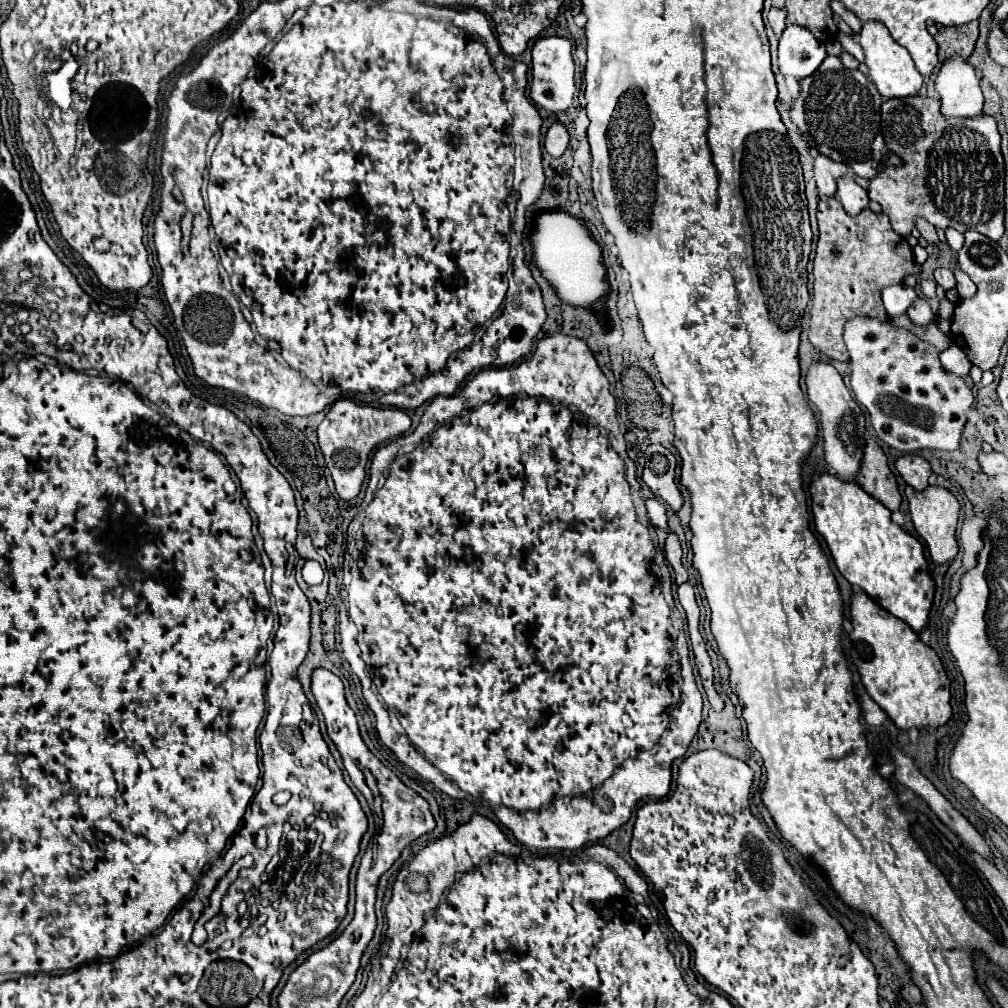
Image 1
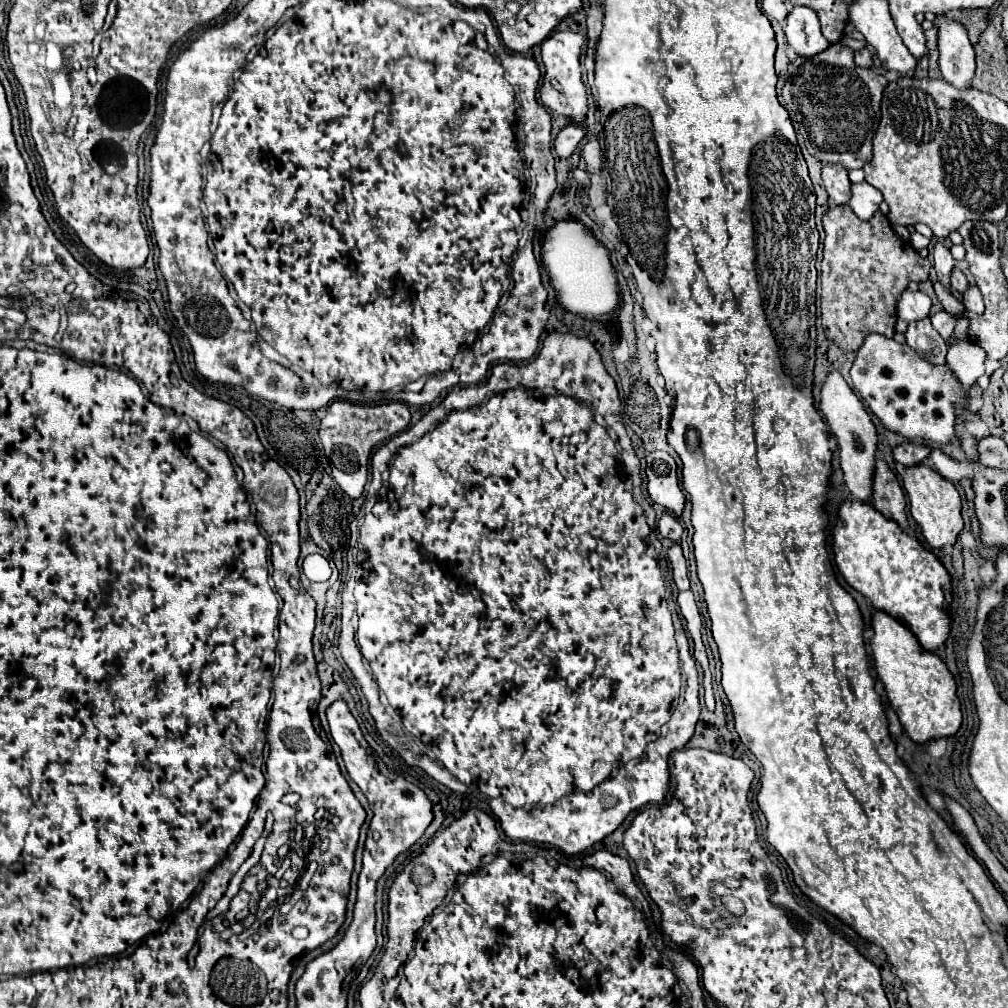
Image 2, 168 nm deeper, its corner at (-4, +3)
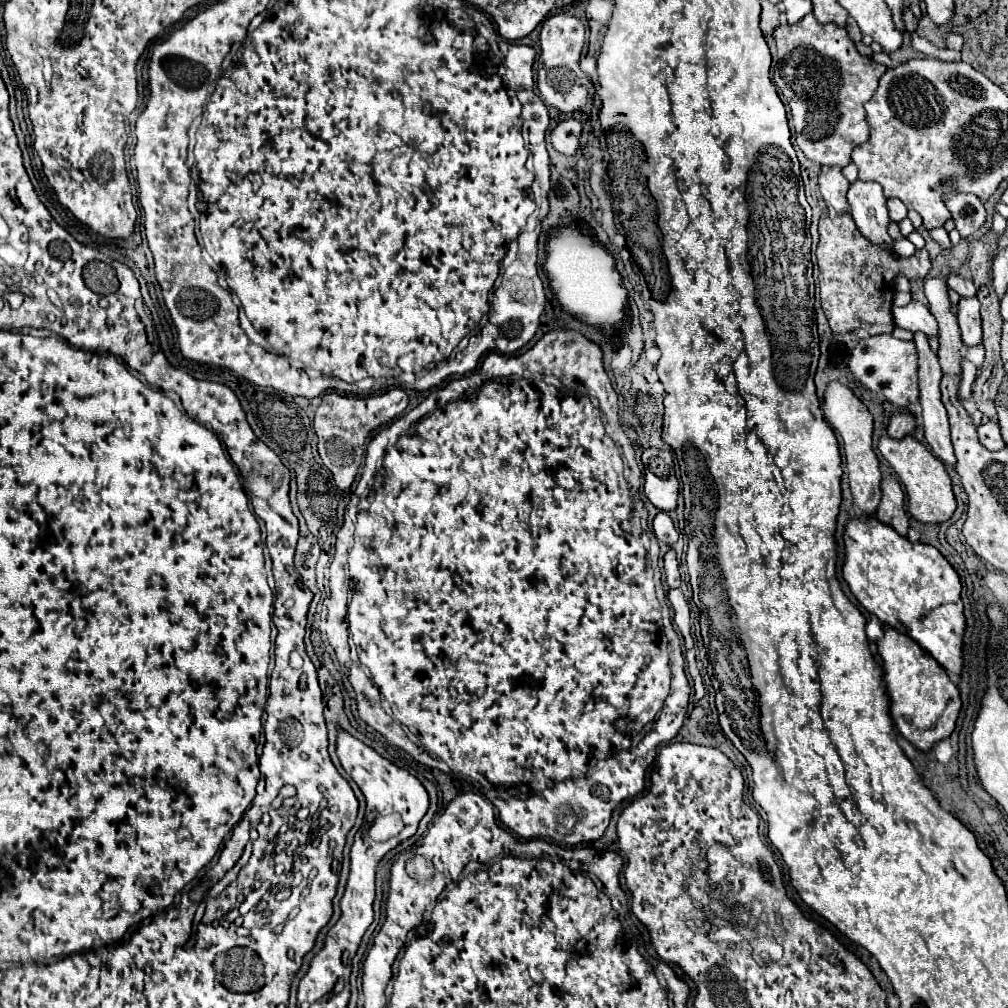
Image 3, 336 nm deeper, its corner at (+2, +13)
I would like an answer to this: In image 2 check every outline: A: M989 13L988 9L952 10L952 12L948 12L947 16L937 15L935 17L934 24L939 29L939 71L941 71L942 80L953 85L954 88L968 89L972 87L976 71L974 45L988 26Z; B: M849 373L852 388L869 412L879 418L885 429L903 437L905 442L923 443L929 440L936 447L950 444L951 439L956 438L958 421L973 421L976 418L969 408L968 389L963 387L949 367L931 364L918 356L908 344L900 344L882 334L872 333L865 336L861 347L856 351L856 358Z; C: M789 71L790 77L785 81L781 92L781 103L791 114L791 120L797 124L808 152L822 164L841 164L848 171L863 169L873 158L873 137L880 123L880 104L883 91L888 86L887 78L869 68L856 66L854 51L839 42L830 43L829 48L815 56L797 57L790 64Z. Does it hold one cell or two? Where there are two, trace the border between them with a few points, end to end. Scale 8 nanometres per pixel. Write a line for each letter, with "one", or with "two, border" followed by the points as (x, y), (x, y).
A: two, border (946, 16), (956, 20), (964, 28), (969, 41), (973, 45)
B: one
C: one

